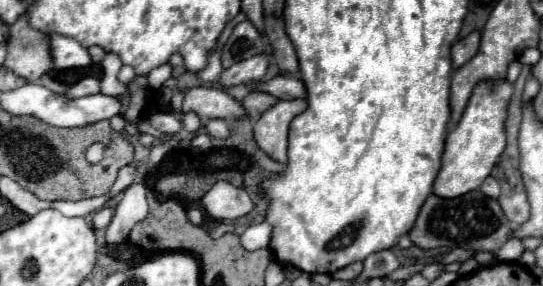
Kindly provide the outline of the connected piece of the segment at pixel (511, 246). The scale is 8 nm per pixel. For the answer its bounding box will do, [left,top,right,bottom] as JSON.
[496,238,524,262]

